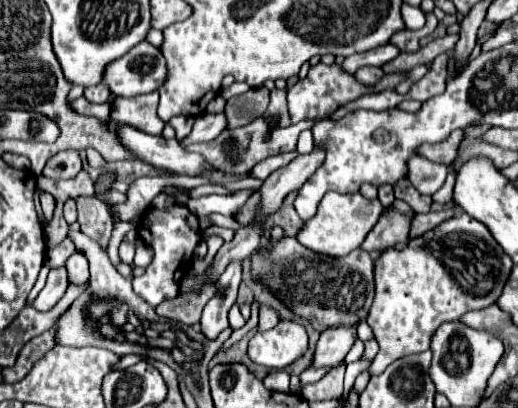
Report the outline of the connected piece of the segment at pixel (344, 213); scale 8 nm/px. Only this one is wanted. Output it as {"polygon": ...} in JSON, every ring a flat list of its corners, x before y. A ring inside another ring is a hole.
{"polygon":[[332,192,322,198,316,216,312,216,310,220,306,220,302,224,302,228,296,234,296,240,302,246,306,246,318,254,340,258,340,256,350,254,352,250,356,250,362,244,362,238,366,238,366,234,378,222,380,214,382,214,380,200,366,200,360,192,346,194,346,196]]}

